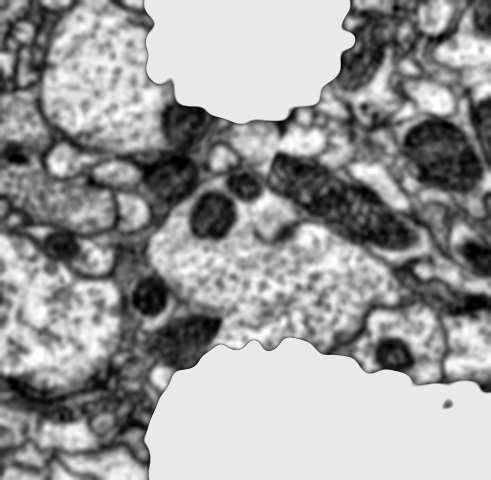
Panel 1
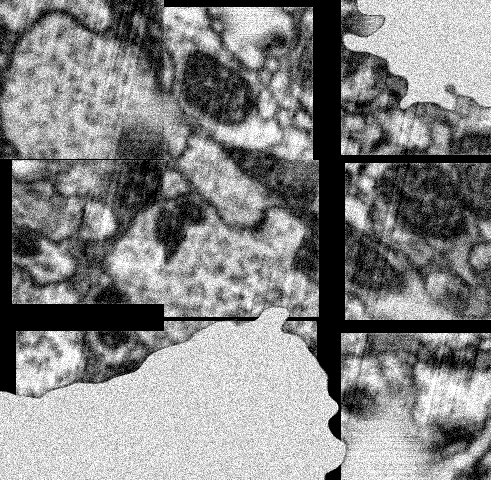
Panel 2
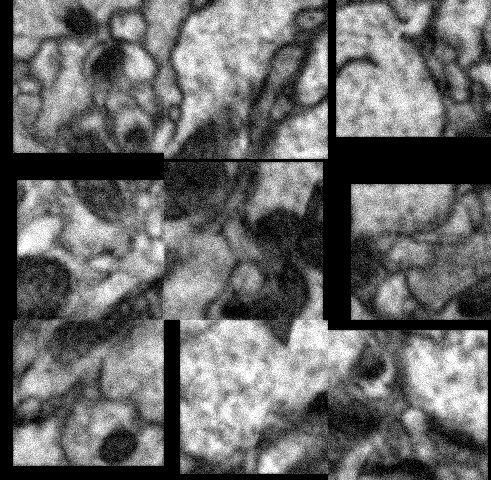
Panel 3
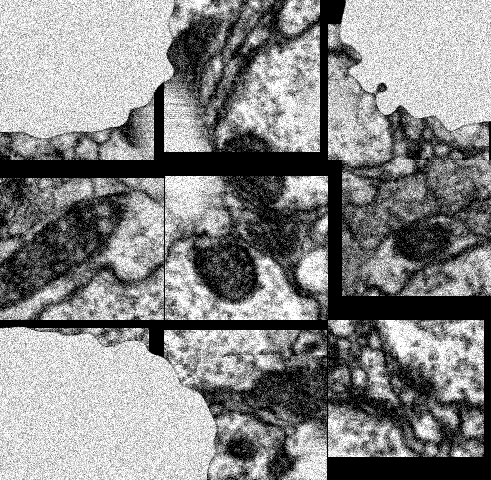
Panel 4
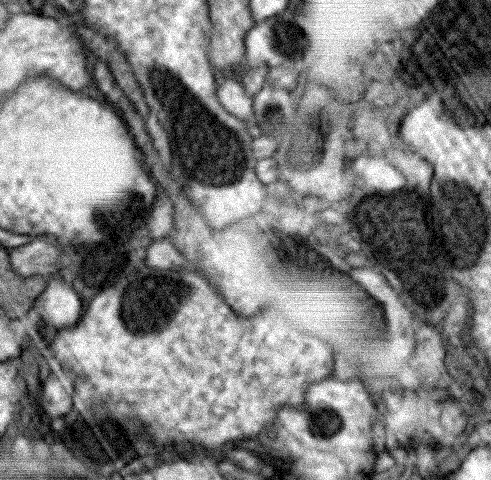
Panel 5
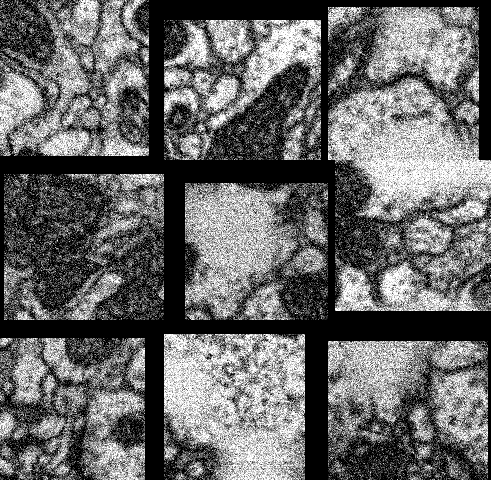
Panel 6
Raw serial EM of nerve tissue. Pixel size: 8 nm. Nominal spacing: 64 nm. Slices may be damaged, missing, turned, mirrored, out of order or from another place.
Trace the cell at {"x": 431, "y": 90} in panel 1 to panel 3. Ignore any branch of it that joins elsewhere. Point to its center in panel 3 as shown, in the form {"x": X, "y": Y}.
{"x": 39, "y": 236}

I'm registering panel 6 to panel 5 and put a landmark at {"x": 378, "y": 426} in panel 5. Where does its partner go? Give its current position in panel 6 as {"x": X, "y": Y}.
{"x": 76, "y": 431}

